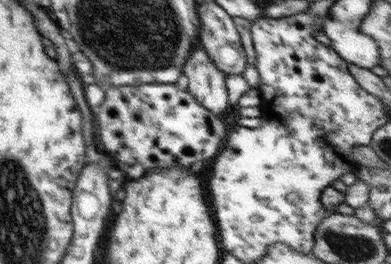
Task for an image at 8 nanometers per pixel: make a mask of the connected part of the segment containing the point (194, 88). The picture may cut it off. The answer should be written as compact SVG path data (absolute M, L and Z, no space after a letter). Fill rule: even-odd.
M197 44L191 55L187 57L183 74L187 76L188 92L203 107L216 115L223 113L229 107L225 82L227 74L217 69L201 44Z

